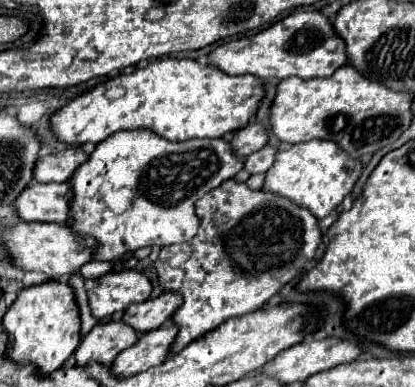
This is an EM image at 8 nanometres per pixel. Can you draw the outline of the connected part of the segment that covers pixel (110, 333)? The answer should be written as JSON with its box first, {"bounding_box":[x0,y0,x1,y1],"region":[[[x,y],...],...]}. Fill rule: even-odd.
{"bounding_box":[74,321,136,367],"region":[[[122,321],[98,323],[82,337],[74,353],[76,365],[88,365],[94,361],[108,367],[116,359],[116,355],[128,349],[136,339],[136,331]]]}

